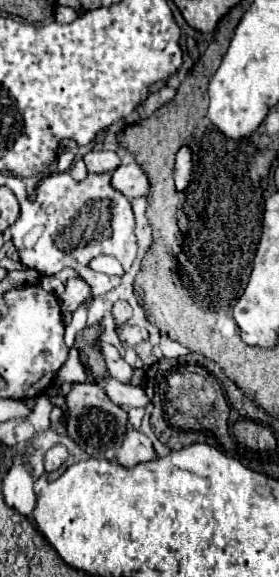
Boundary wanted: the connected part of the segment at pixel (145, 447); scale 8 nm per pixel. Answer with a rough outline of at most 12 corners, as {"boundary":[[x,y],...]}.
{"boundary":[[128,426],[116,458],[124,468],[154,460],[152,440]]}

